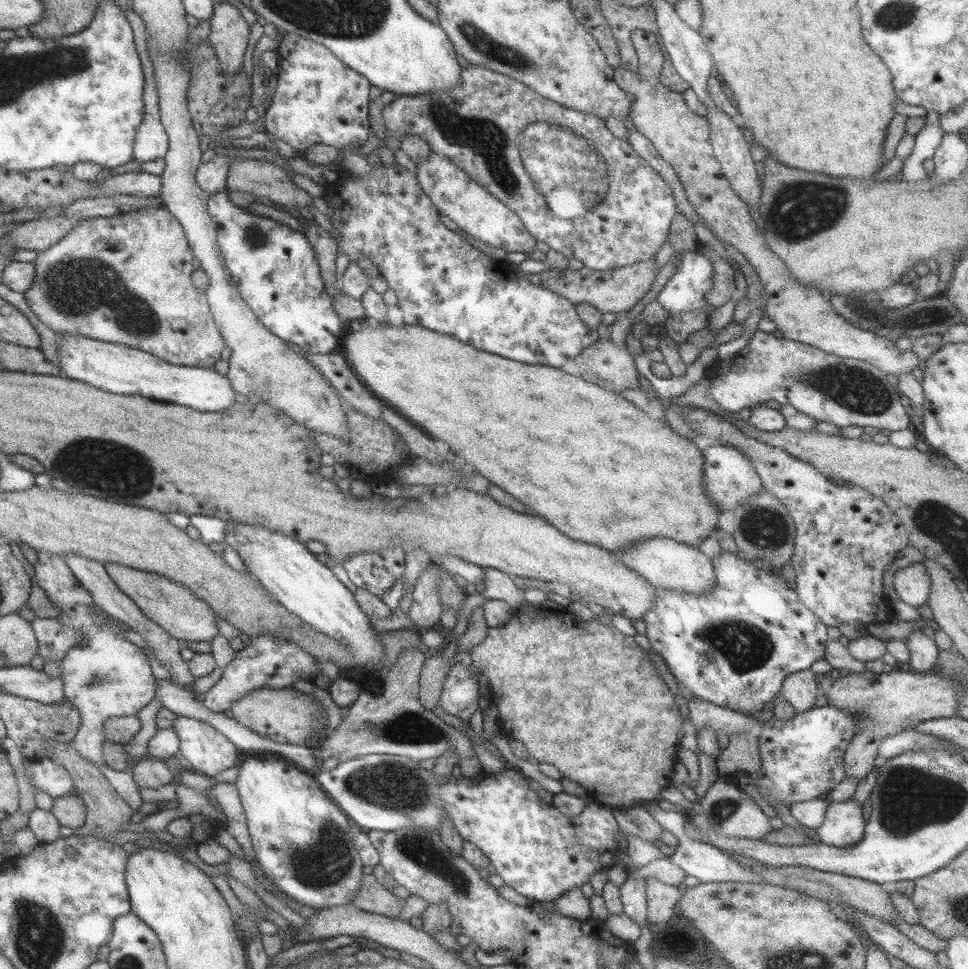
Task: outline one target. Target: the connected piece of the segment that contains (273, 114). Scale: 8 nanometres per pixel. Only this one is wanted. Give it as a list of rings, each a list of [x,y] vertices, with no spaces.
[[[284,33],[275,50],[279,69],[276,88],[264,112],[264,130],[304,154],[313,144],[333,148],[363,145],[369,136],[369,80],[345,66],[325,46]]]

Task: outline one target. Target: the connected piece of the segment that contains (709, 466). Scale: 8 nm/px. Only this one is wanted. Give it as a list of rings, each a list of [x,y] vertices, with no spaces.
[[[714,444],[705,447],[703,451],[703,477],[705,495],[719,507],[723,512],[734,510],[741,505],[745,499],[757,495],[762,489],[762,483],[753,463],[737,448]]]

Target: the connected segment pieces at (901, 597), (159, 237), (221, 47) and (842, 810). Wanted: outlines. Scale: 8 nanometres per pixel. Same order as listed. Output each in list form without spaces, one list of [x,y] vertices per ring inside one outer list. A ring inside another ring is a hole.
[[[912,563],[897,569],[892,581],[898,600],[913,607],[926,604],[929,594],[929,576],[923,571],[921,563]]]
[[[149,208],[116,216],[83,219],[64,238],[55,242],[47,250],[37,254],[35,261],[32,262],[35,266],[33,284],[23,292],[23,297],[36,318],[54,333],[57,333],[57,335],[72,334],[72,336],[83,336],[84,338],[99,340],[100,342],[137,348],[142,352],[157,356],[157,358],[165,360],[169,364],[212,367],[220,359],[219,356],[221,356],[221,351],[225,348],[225,344],[211,316],[209,305],[206,301],[206,294],[192,284],[191,274],[194,272],[194,269],[191,261],[193,257],[193,252],[183,233],[183,228],[166,209]]]
[[[223,2],[213,6],[209,30],[208,38],[215,50],[217,62],[223,68],[223,76],[233,78],[233,74],[242,68],[249,26],[235,6]]]
[[[855,798],[828,804],[823,822],[814,830],[819,842],[835,848],[847,848],[860,842],[865,827],[861,810]]]

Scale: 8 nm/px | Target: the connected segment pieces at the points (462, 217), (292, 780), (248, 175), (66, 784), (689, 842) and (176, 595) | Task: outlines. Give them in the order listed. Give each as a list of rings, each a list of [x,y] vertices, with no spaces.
[[[430,150],[421,162],[415,164],[415,168],[416,181],[434,208],[457,224],[461,231],[491,247],[503,249],[506,253],[530,254],[536,250],[536,241],[525,231],[520,219],[487,192],[486,188],[477,184],[463,170],[459,170],[447,156]]]
[[[248,755],[238,767],[235,787],[256,861],[269,881],[287,897],[316,909],[351,903],[353,894],[361,888],[363,864],[353,846],[353,830],[349,830],[344,812],[322,791],[316,780],[281,758]]]
[[[235,157],[229,158],[229,168],[227,168],[224,186],[227,187],[227,191],[237,190],[248,192],[254,196],[263,196],[263,198],[267,198],[273,203],[294,207],[297,210],[301,208],[307,209],[308,206],[312,205],[312,196],[305,192],[305,190],[298,188],[285,170],[263,159],[244,160]]]
[[[43,758],[30,764],[34,786],[53,798],[73,793],[73,779],[67,770],[53,760]]]
[[[691,837],[678,840],[675,851],[667,856],[687,876],[694,876],[700,883],[749,882],[761,884],[761,877],[741,863],[733,861],[727,853],[698,842]]]
[[[113,562],[103,563],[103,568],[113,580],[113,584],[117,585],[117,588],[127,597],[131,597],[141,613],[167,631],[173,638],[180,641],[209,642],[217,634],[215,613],[207,603],[195,597],[191,589],[161,575],[143,572]]]

